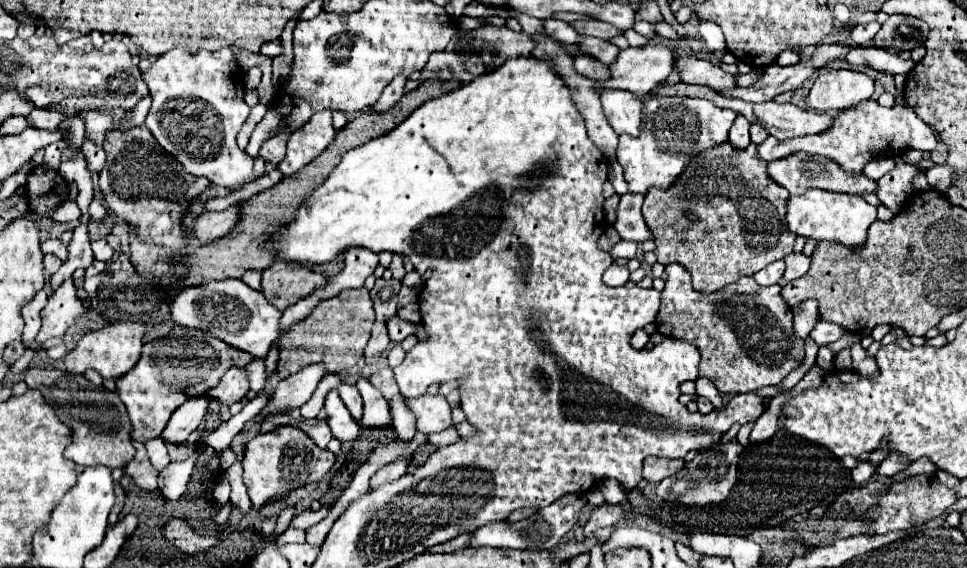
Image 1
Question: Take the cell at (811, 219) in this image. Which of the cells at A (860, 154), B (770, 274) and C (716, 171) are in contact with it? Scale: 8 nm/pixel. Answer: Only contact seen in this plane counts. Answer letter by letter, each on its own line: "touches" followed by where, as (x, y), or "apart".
A: apart
B: apart
C: touches (785, 218)

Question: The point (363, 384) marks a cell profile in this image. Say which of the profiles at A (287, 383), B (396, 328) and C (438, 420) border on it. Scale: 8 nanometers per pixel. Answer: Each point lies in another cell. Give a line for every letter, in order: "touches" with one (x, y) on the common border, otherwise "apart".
A: apart
B: apart
C: apart

